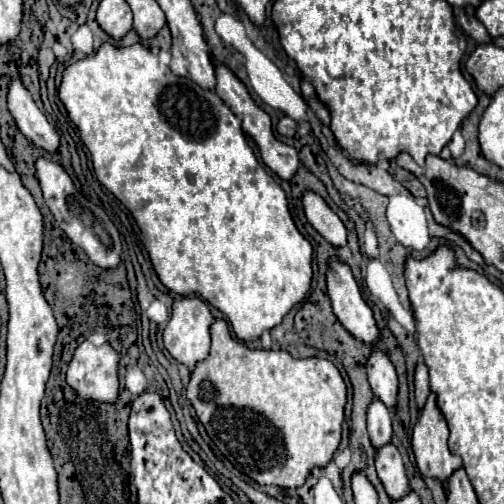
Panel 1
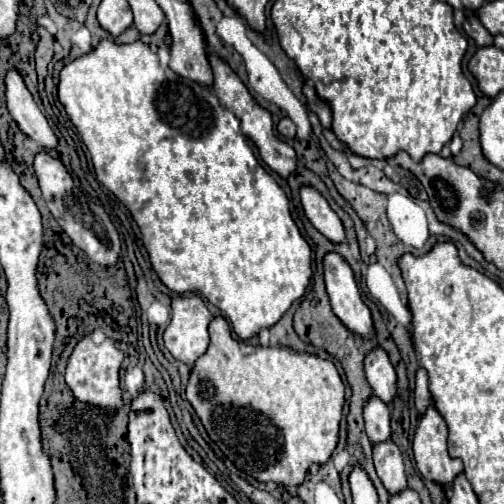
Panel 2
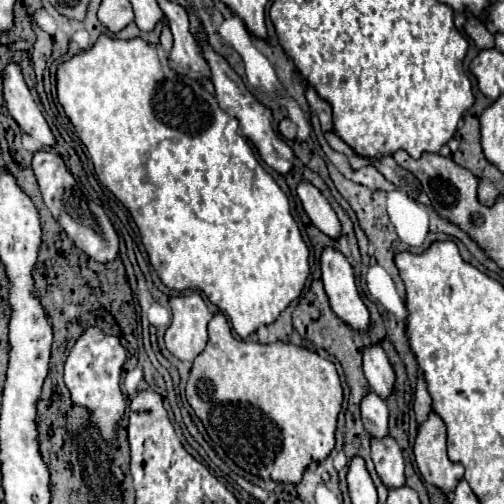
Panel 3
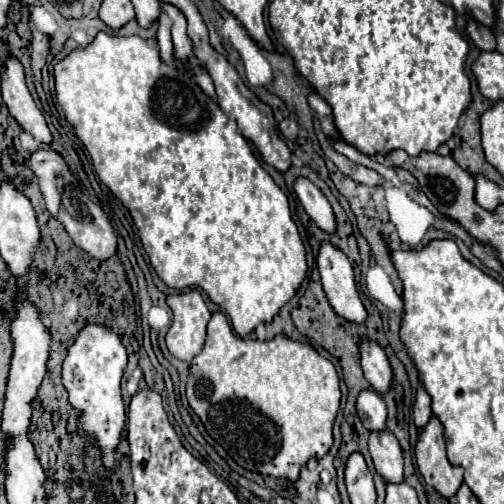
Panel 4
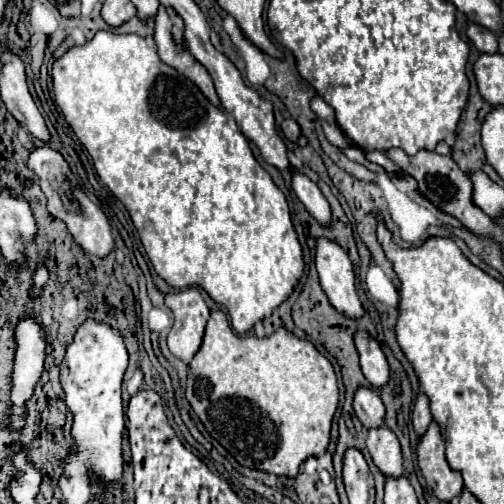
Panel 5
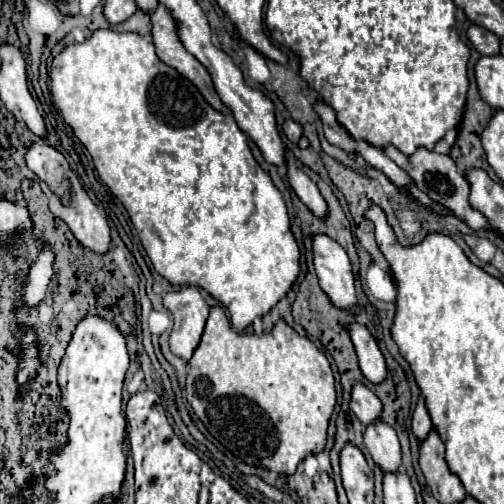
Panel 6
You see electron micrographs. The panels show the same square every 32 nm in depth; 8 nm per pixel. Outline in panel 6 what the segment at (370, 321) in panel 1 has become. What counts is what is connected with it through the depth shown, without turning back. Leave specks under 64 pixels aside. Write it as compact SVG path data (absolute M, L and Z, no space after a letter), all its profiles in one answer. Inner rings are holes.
M326 234L312 236L314 268L320 288L328 294L332 304L346 310L356 310L354 274L346 250Z

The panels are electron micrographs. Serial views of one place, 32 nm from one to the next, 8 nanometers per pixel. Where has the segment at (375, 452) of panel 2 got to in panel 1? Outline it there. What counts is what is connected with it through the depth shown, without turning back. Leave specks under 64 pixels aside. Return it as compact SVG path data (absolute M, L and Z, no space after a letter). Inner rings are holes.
M392 442L376 448L376 472L390 498L404 496L404 492L410 492L402 456Z

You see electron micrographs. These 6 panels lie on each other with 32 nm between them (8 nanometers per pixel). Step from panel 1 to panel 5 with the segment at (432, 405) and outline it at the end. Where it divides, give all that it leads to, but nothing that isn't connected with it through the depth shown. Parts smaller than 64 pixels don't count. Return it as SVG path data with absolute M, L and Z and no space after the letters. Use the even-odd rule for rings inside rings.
M432 422L428 432L420 438L418 466L422 470L422 476L426 478L426 484L432 488L438 500L452 502L462 494L462 476L446 462L444 440L440 436L440 428L436 428L436 422Z

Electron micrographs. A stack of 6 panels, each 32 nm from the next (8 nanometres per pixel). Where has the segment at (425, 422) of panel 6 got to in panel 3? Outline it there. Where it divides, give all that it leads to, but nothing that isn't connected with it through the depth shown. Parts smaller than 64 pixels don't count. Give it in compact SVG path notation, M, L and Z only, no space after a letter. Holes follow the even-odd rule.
M420 376L418 378L418 386L416 386L416 394L414 394L414 414L416 414L416 422L422 424L428 418L430 412L432 412L432 398L428 396L424 378Z

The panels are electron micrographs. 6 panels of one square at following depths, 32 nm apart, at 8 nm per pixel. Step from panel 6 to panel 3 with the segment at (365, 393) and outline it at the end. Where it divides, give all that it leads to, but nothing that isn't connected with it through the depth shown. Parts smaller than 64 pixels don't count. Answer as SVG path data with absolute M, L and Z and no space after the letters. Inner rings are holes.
M368 392L360 400L360 416L370 436L388 436L388 406L380 396Z

